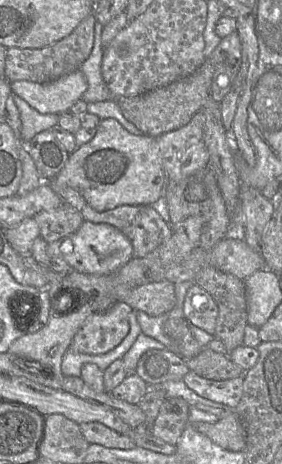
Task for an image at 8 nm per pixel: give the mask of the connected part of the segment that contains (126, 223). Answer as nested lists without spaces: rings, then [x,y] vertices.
[[[54,179],[48,182],[65,204],[70,205],[80,212],[84,221],[110,224],[127,236],[132,243],[133,255],[135,257],[145,257],[149,255],[168,240],[172,233],[171,225],[165,222],[151,205],[122,205],[112,210],[99,212],[91,208],[77,190],[71,187],[59,187],[55,184]]]

